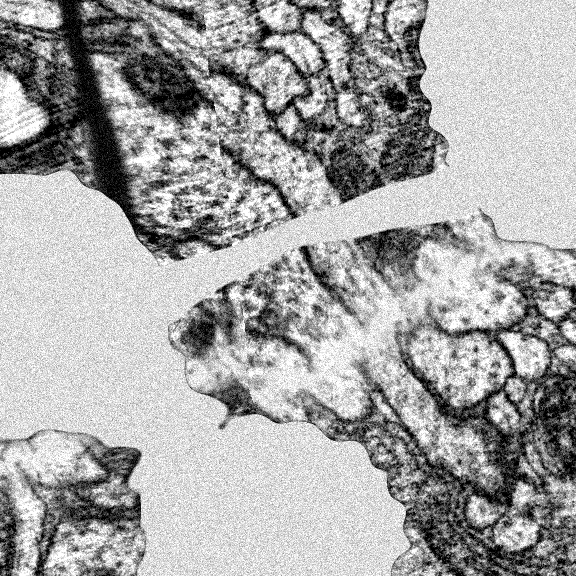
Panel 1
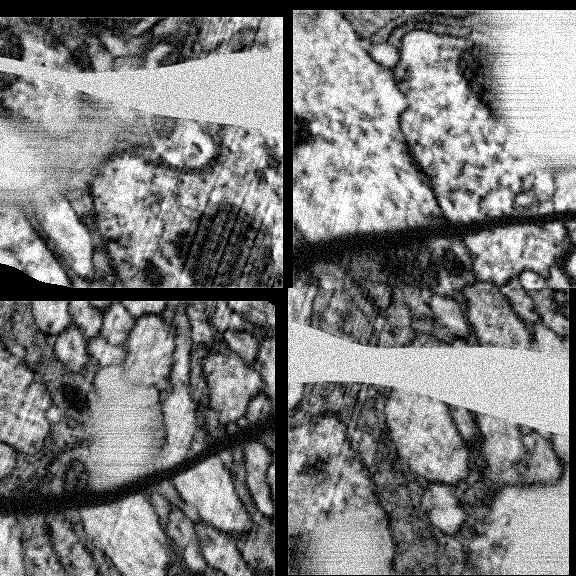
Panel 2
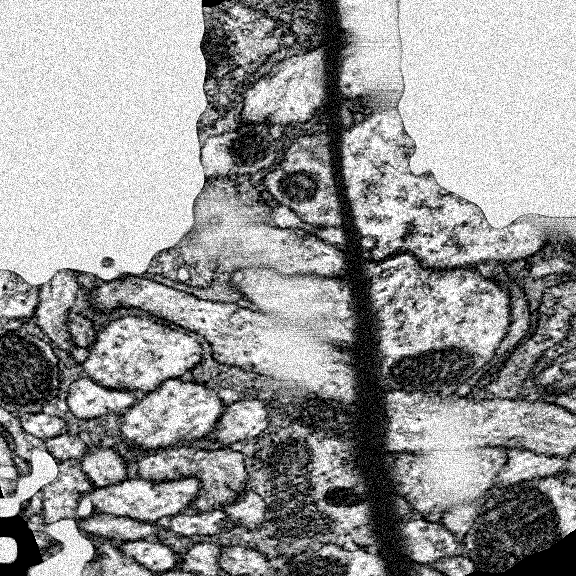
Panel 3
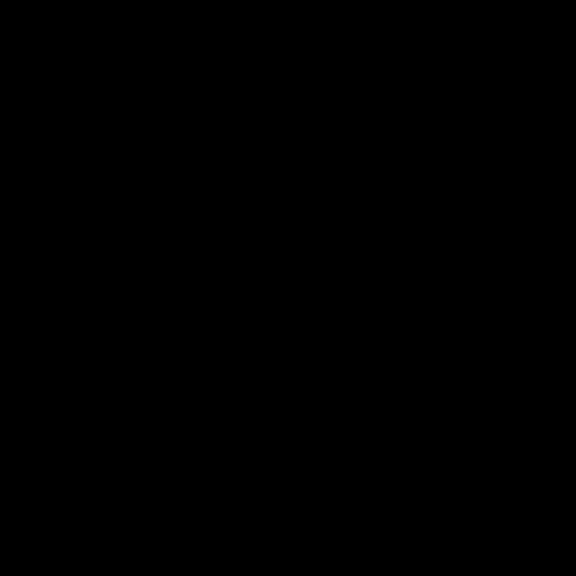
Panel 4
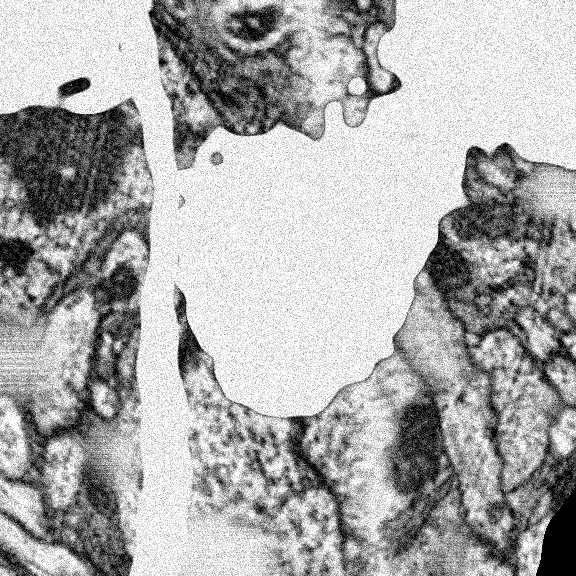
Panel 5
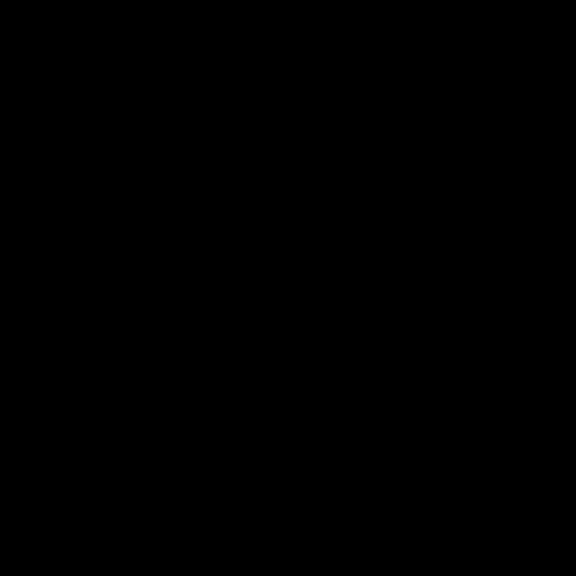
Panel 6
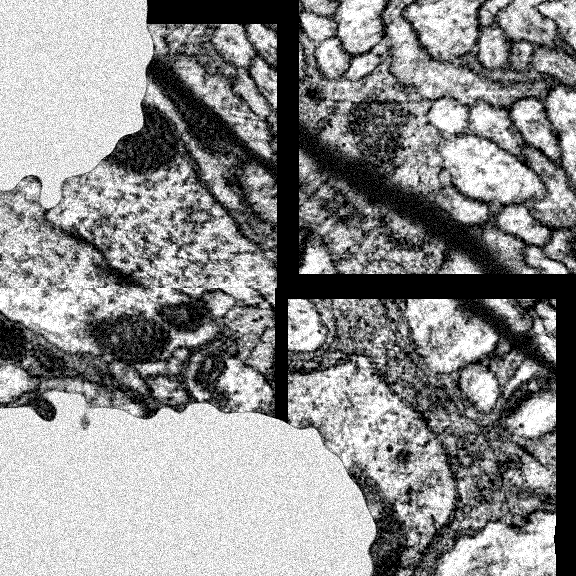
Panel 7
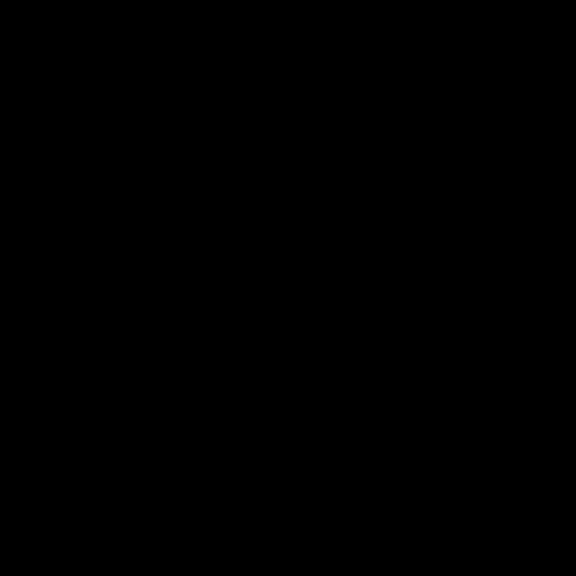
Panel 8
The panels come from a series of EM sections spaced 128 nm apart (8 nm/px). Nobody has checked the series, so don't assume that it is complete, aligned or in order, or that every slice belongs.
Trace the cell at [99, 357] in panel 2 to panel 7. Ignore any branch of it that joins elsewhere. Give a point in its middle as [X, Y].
[317, 29]

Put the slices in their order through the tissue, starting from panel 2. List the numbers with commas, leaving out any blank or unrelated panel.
2, 7, 5, 3, 1

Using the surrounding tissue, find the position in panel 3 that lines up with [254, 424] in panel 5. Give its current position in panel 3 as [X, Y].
[378, 206]

